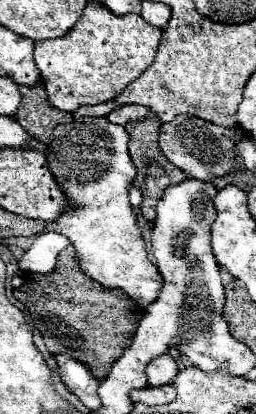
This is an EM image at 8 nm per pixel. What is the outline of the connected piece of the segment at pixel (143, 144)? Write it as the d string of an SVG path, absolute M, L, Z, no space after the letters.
M146 117L146 119L140 119L140 121L130 121L124 125L128 135L130 135L130 141L128 141L128 153L132 157L132 163L136 165L138 169L138 175L134 179L134 187L138 187L142 191L142 205L140 205L140 211L144 215L146 221L154 221L156 217L156 203L162 199L166 187L170 185L176 185L176 183L182 183L184 179L188 179L188 175L174 167L174 163L170 163L160 147L158 147L158 133L160 133L160 119L158 117Z

